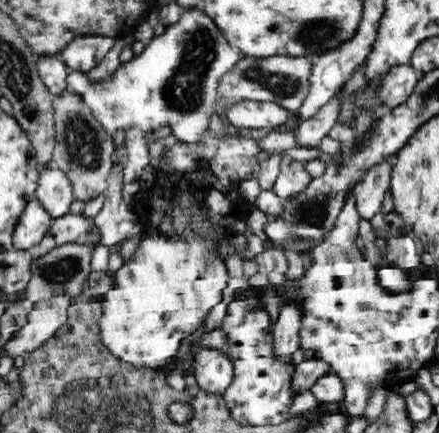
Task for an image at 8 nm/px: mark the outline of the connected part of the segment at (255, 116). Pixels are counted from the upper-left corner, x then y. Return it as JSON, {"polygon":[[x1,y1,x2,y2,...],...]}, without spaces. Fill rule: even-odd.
{"polygon":[[245,100,233,104,226,115,227,123,233,128,275,130,279,126,292,126,296,117,277,101,255,102]]}

